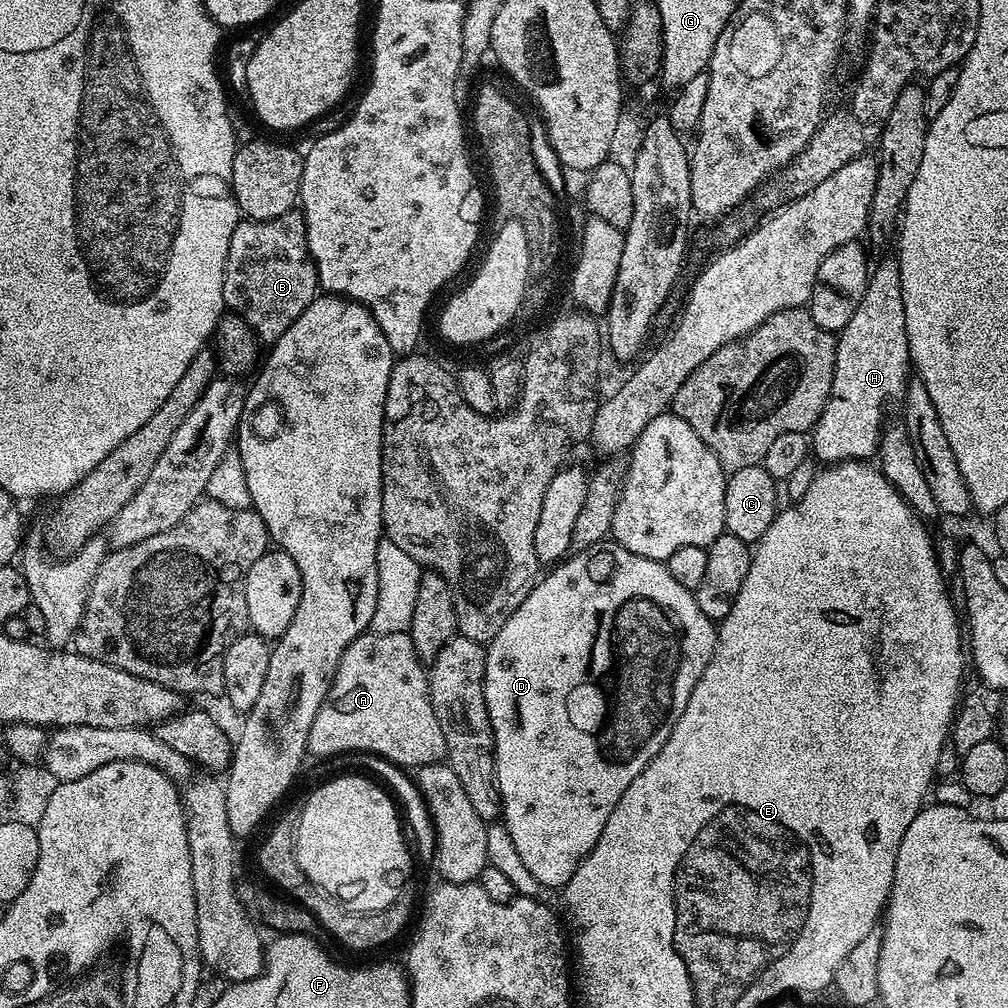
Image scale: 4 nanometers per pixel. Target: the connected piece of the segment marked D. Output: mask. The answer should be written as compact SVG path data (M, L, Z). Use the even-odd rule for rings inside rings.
M615 542L595 544L569 555L549 572L552 573L545 580L543 577L533 584L526 602L522 602L522 606L514 610L514 614L500 627L492 643L487 645L484 658L484 697L496 747L496 788L500 792L502 823L510 838L514 838L514 847L522 857L522 863L530 869L530 874L534 874L534 878L538 878L545 889L560 890L570 882L576 867L588 857L590 850L598 842L612 808L620 801L620 795L624 793L626 786L630 786L630 782L638 778L641 770L656 757L658 750L662 750L666 738L670 738L678 718L682 718L682 710L686 710L686 702L690 702L694 686L698 686L698 678L702 678L706 666L712 661L712 655L716 653L718 628L714 621L702 614L702 610L698 610L694 593L670 578L667 563L642 558Z

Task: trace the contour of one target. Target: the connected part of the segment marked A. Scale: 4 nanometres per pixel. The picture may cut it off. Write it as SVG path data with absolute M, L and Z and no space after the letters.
M369 630L350 642L338 662L328 697L314 718L314 726L310 726L307 751L316 756L336 756L339 752L376 752L372 754L408 770L421 768L423 764L438 764L447 757L446 738L442 734L442 726L438 726L428 693L428 674L425 665L416 657L414 642L407 632L380 634Z

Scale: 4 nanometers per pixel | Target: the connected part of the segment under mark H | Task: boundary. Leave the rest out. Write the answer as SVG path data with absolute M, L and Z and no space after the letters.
M895 259L884 260L880 265L871 269L866 294L862 294L862 302L858 302L858 310L854 310L854 318L846 322L844 329L836 336L836 357L834 358L834 382L832 383L832 393L822 410L820 420L810 433L810 448L820 460L825 460L825 465L835 466L841 462L864 462L877 455L882 429L884 424L884 411L891 404L899 405L903 401L904 393L908 391L908 381L910 379L910 357L908 354L908 339L906 338L906 306L902 306L902 278L900 277L900 265Z

